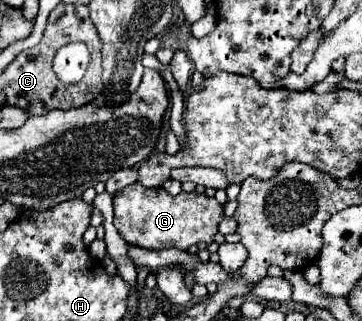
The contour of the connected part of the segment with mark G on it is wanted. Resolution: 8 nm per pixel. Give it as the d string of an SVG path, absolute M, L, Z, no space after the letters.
M133 183L115 195L113 213L113 225L127 243L137 243L137 247L145 249L175 247L187 251L191 245L215 241L217 225L223 219L223 205L207 195L181 191L173 197L163 187L147 189L141 183Z

